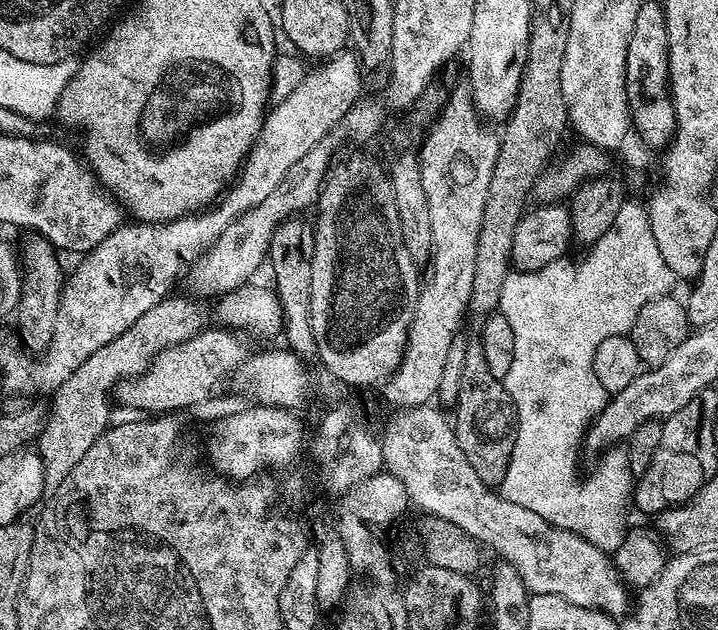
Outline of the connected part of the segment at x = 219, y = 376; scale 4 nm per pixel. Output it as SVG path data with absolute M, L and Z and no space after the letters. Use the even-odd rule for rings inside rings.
M223 326L215 327L205 327L186 342L163 348L152 359L151 366L143 374L121 379L114 389L115 403L125 408L142 410L145 414L180 414L183 408L194 410L202 402L206 402L210 397L217 395L221 391L220 387L223 386L224 379L227 376L231 377L236 369L244 363L246 351L244 352L243 342L239 340L241 337L235 331Z

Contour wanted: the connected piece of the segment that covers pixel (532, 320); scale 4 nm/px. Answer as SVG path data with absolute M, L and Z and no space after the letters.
M625 202L614 217L614 226L587 249L588 257L580 264L576 276L568 272L556 272L555 267L533 272L509 271L502 282L499 312L510 322L514 330L514 362L510 374L503 378L504 388L516 406L516 441L504 481L499 491L510 502L542 514L546 522L562 526L594 542L606 553L615 553L630 527L628 507L634 504L634 476L628 456L620 450L608 450L599 457L600 465L581 482L576 477L576 447L581 447L585 431L596 415L608 405L610 393L598 382L592 369L594 350L598 342L606 342L611 336L627 336L638 318L638 310L659 296L673 291L674 277L670 266L654 242L654 230L650 226L647 207L643 203Z

